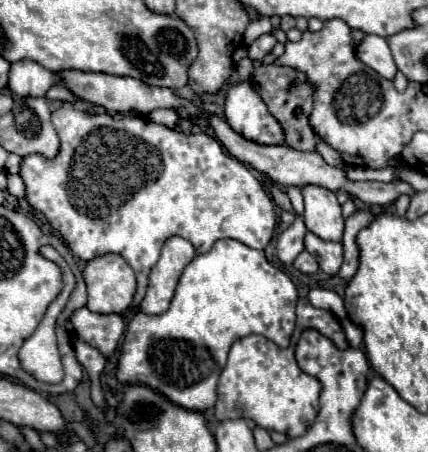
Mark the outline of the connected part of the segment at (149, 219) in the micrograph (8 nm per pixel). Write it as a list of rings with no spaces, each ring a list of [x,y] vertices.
[[[68,101],[52,113],[52,123],[60,137],[56,159],[44,159],[42,155],[22,157],[18,175],[24,179],[26,199],[32,207],[44,213],[76,257],[90,261],[94,255],[102,253],[122,255],[138,279],[132,305],[138,305],[144,299],[150,269],[158,261],[164,241],[172,235],[188,239],[196,253],[208,253],[218,239],[236,239],[254,249],[264,249],[270,243],[276,225],[272,199],[266,195],[262,183],[252,175],[252,171],[236,157],[224,153],[224,147],[208,133],[184,135],[158,125],[148,117],[114,119],[108,113],[88,115]]]

